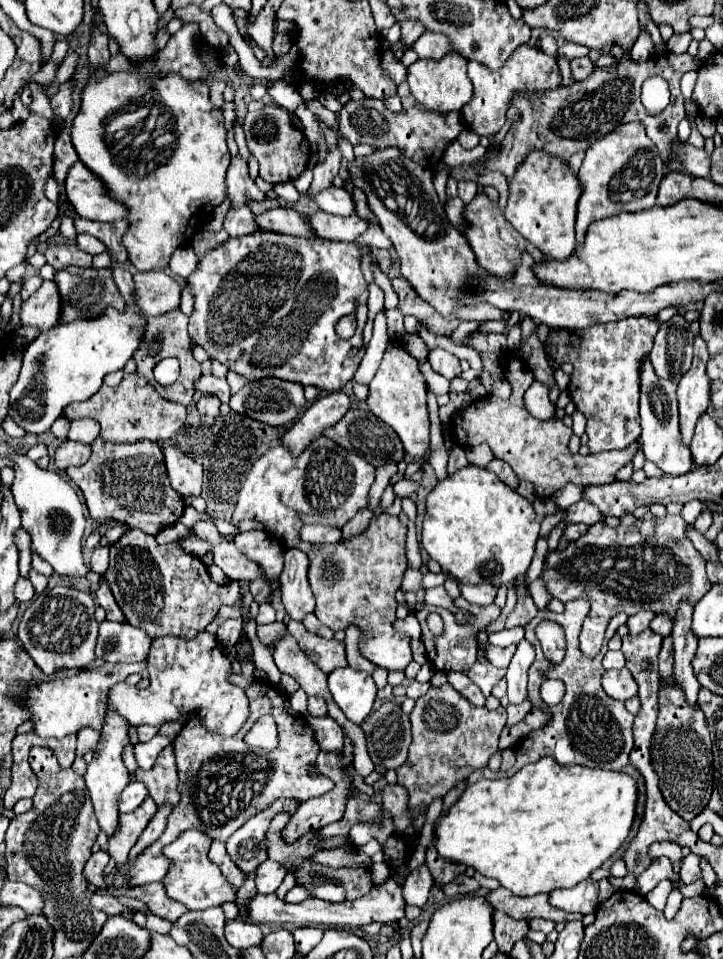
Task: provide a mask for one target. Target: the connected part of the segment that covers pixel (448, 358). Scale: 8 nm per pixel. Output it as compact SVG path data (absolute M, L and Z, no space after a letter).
M431 349L427 359L429 359L433 371L439 373L439 375L443 373L443 377L447 377L447 379L455 379L461 373L459 359L445 349Z

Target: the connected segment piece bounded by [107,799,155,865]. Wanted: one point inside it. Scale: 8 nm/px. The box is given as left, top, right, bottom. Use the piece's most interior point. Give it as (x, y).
(131, 824)

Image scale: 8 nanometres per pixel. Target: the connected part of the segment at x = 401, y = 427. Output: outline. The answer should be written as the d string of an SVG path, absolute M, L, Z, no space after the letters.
M395 341L389 343L383 361L369 383L367 395L369 411L385 421L401 439L405 451L413 457L421 457L429 447L429 417L425 405L425 379L417 367L417 359L405 353Z

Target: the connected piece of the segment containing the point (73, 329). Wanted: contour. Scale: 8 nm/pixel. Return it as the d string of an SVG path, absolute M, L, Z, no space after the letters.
M115 265L111 267L113 279L127 301L127 311L107 311L99 319L77 319L75 323L55 325L51 331L43 331L23 355L23 367L17 383L11 389L9 417L23 427L27 433L41 435L51 429L53 421L63 413L69 403L85 401L97 393L107 373L123 369L127 359L133 357L135 349L143 339L145 321L139 317L139 307L131 295L131 273L129 269Z

